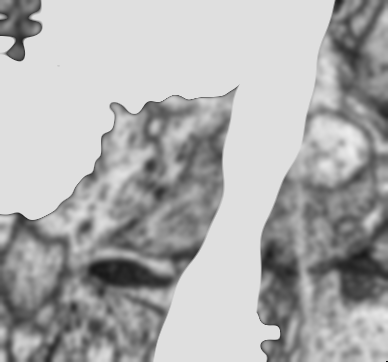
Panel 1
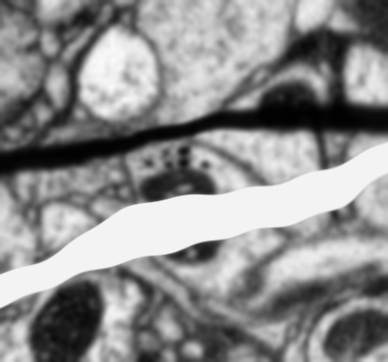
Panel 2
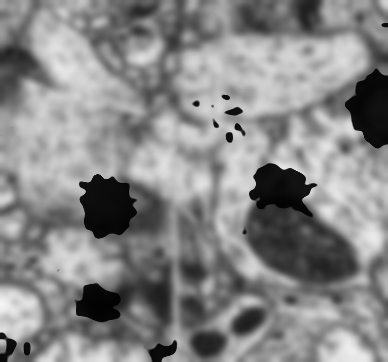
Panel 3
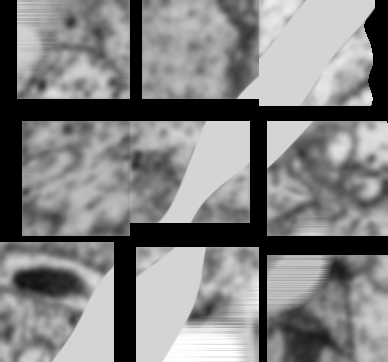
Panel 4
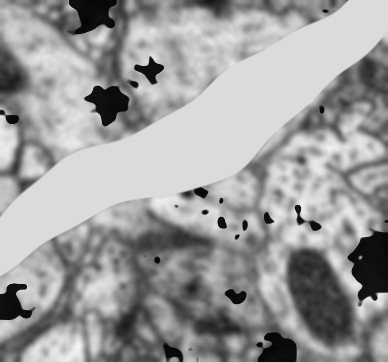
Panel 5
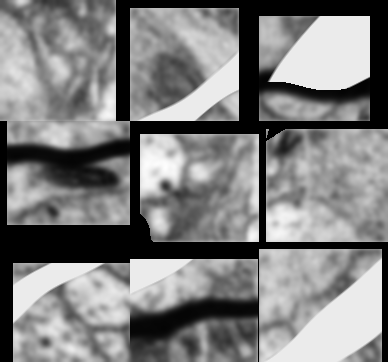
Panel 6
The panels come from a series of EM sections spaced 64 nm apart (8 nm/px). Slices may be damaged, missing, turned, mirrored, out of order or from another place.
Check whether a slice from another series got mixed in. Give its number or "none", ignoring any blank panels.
2

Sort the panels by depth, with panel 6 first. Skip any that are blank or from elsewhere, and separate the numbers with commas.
6, 4, 1, 5, 3

